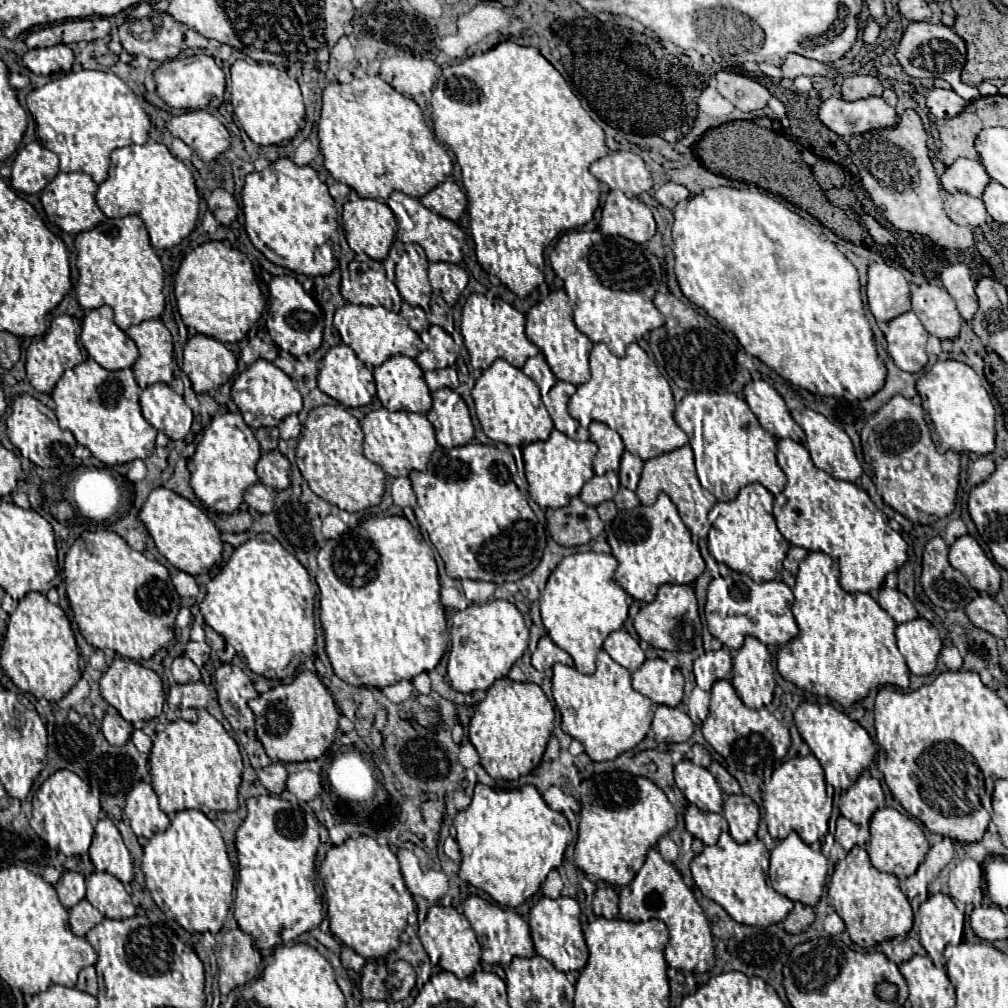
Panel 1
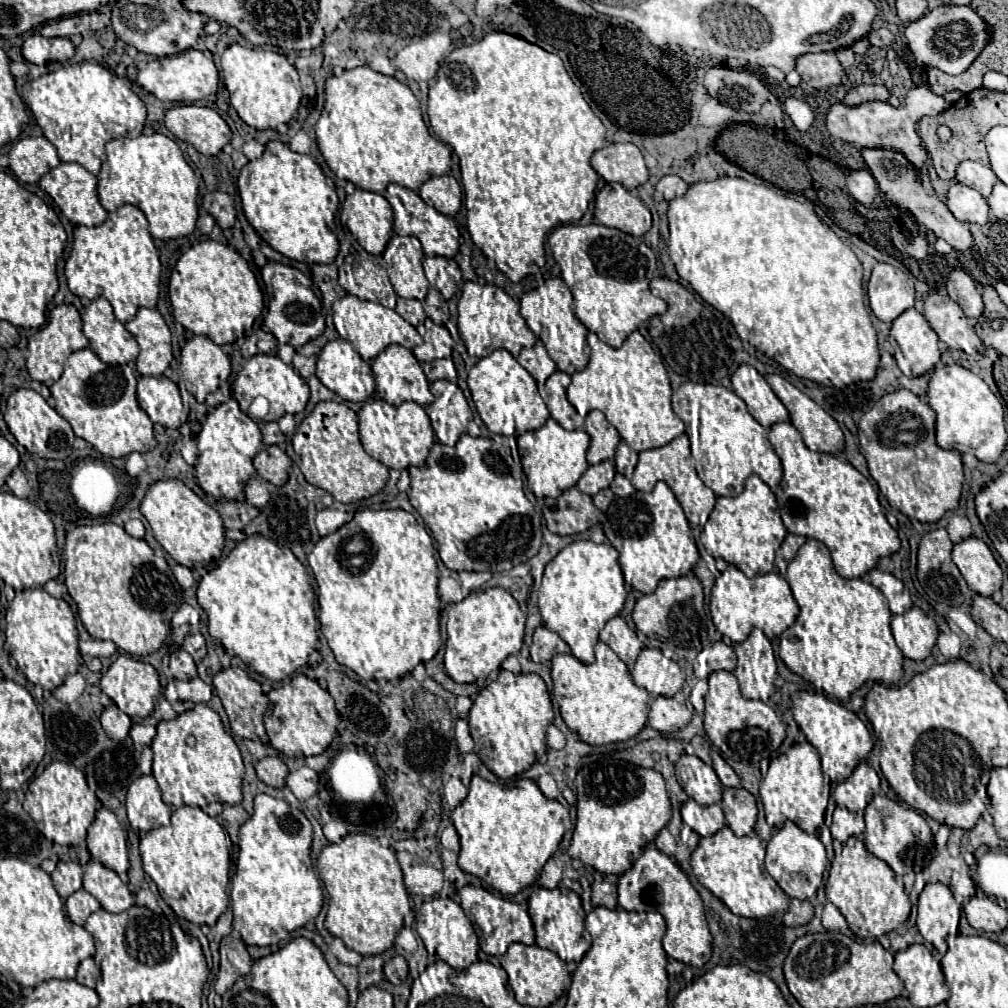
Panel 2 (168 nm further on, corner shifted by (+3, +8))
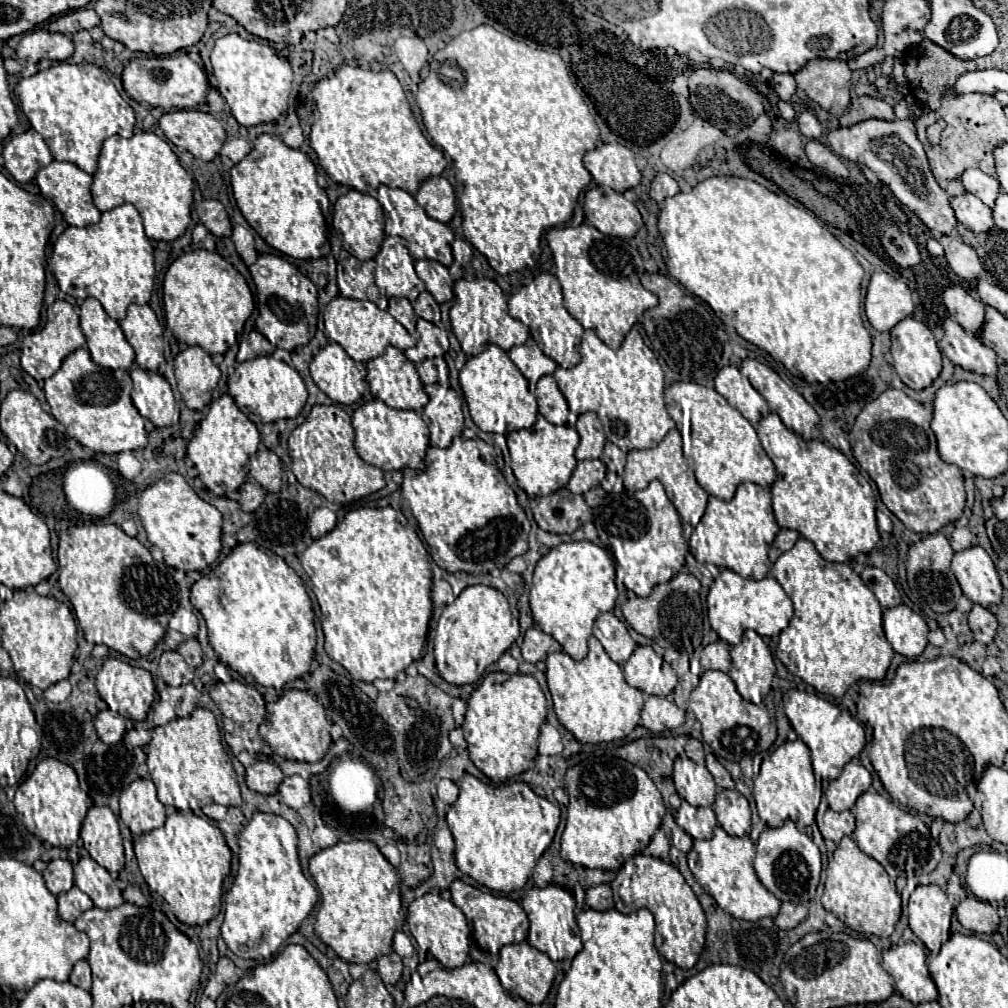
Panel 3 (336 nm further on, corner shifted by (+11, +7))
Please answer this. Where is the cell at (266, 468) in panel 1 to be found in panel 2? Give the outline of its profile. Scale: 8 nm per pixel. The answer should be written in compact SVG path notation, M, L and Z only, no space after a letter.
M267 446L253 458L253 466L257 474L275 486L285 484L291 464L293 464L291 458L279 446Z

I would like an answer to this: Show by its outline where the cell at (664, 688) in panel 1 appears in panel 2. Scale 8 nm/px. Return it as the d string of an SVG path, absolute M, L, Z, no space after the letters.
M655 648L641 650L631 676L637 686L645 688L653 696L675 696L685 682L679 664L665 658L661 650Z

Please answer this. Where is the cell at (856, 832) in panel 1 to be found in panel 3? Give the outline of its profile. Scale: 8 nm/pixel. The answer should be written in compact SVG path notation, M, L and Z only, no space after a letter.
M827 809L827 813L823 815L823 835L825 835L825 839L833 839L835 843L839 843L841 837L851 835L853 831L855 831L855 819L853 819L851 811L835 813L835 811Z

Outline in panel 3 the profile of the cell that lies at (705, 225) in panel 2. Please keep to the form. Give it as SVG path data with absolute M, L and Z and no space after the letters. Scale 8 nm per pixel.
M711 177L701 181L699 185L695 185L689 193L677 193L673 197L667 197L663 201L663 207L658 217L658 230L661 240L661 254L669 269L669 273L681 283L685 285L685 289L697 297L701 297L703 301L707 301L711 305L711 309L717 313L721 313L721 319L725 323L731 323L735 327L735 331L749 343L765 349L775 361L783 363L795 377L803 377L806 382L823 383L826 385L829 381L845 381L849 377L855 377L849 371L857 369L859 375L859 367L861 371L865 371L871 363L871 335L869 331L863 327L861 321L861 279L863 279L863 267L859 265L859 261L855 259L855 255L845 249L819 221L817 217L805 209L803 205L795 205L791 203L787 197L777 195L773 191L769 191L767 187L751 181L751 179L741 179L741 177Z

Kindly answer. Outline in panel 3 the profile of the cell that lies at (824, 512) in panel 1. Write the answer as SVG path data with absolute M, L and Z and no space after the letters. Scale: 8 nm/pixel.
M769 413L757 423L757 435L761 439L765 453L777 469L777 481L771 487L771 497L779 527L799 531L805 539L809 539L815 545L823 559L837 563L851 563L859 553L869 553L877 545L879 529L875 521L873 489L867 483L867 479L859 473L859 469L839 449L833 449L831 445L819 439L803 441L797 433L789 431L783 425L777 413Z

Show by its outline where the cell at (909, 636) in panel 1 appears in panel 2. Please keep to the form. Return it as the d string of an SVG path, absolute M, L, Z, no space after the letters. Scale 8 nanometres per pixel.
M913 606L909 612L893 616L891 630L895 642L905 658L925 660L937 642L937 622L921 608Z

